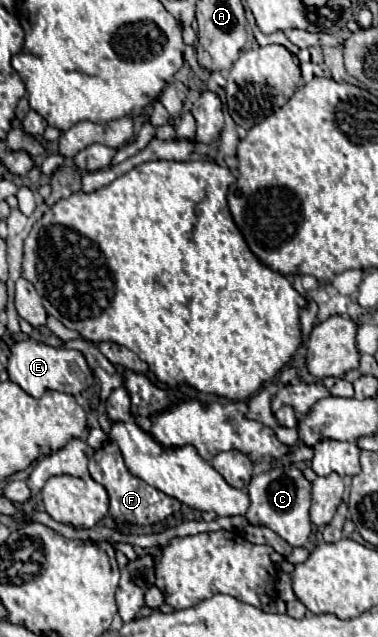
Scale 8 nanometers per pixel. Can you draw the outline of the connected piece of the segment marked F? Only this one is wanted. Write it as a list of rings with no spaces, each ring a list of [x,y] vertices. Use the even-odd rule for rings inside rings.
[[[113,440],[105,442],[93,454],[93,458],[89,462],[89,472],[91,472],[91,478],[107,490],[109,500],[111,500],[111,510],[109,512],[111,512],[113,520],[119,522],[119,524],[129,522],[129,524],[137,524],[137,526],[149,526],[149,524],[155,524],[159,520],[165,520],[167,516],[171,516],[181,506],[175,498],[159,492],[157,488],[145,484],[141,478],[129,474],[129,470],[123,464],[121,452],[119,452],[119,448]]]

